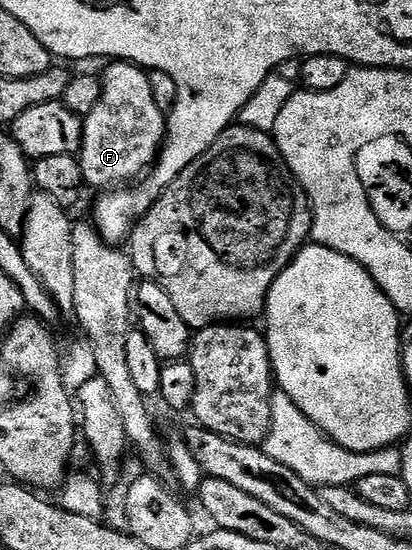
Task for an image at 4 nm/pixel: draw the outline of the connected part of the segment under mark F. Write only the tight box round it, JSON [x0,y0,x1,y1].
[77,60,167,191]

